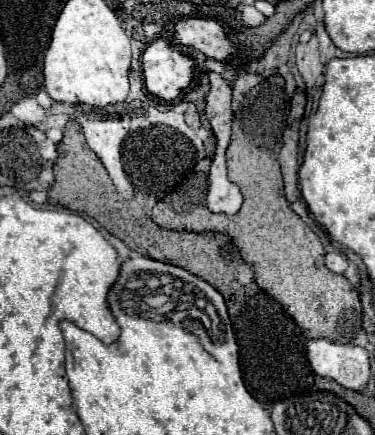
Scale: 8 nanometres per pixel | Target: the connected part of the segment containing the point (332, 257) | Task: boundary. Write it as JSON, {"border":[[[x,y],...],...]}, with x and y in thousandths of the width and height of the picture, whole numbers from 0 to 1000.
{"border":[[[872,579],[867,584],[867,611],[883,621],[883,625],[899,625],[899,630],[915,630],[925,621],[925,593],[904,579]]]}

